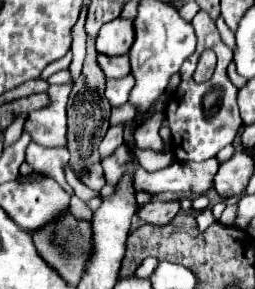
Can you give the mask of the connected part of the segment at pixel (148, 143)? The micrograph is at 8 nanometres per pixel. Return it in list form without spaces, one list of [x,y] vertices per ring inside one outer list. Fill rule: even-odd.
[[[154,112],[152,118],[136,132],[136,146],[138,148],[148,148],[148,150],[154,150],[154,152],[162,152],[166,146],[158,134],[158,128],[162,126],[164,122],[164,112]]]

